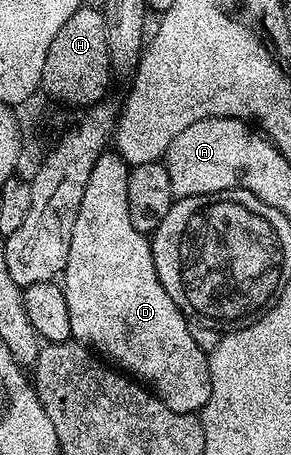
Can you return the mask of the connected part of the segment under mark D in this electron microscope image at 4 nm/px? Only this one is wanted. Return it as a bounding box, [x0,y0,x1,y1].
[62,149,212,413]

